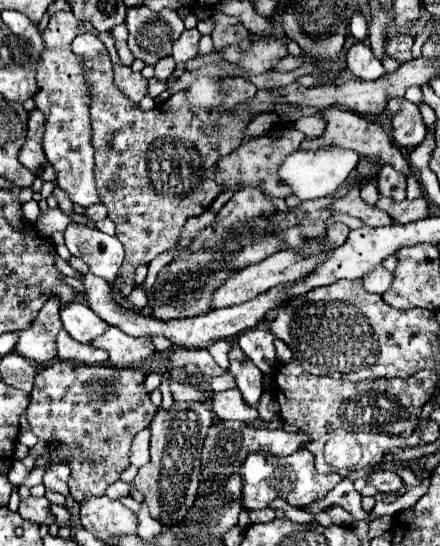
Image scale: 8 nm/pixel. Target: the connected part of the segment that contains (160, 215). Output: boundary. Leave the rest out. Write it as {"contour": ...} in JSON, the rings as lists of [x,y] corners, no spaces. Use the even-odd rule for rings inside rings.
{"contour":[[[94,34],[76,36],[70,48],[74,54],[86,58],[86,82],[92,90],[90,114],[96,188],[100,202],[108,208],[108,218],[116,224],[116,238],[126,252],[116,278],[116,290],[122,298],[128,298],[134,288],[136,268],[150,264],[158,254],[172,248],[186,220],[208,210],[222,192],[222,186],[214,180],[214,166],[218,158],[240,146],[242,132],[248,126],[246,120],[252,120],[252,114],[194,112],[186,104],[174,110],[164,110],[162,106],[140,110],[136,102],[114,88],[108,50]]]}

